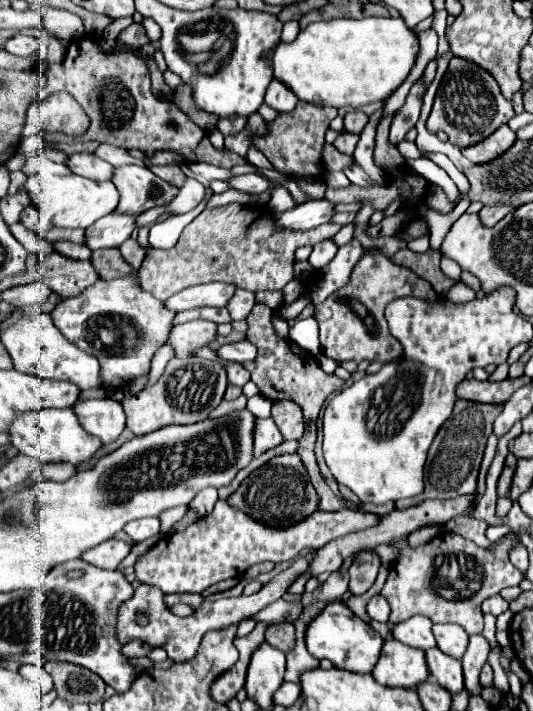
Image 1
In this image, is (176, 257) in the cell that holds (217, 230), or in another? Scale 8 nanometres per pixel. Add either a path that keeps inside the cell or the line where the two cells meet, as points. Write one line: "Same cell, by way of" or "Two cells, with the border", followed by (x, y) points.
Same cell, by way of (197, 241)

